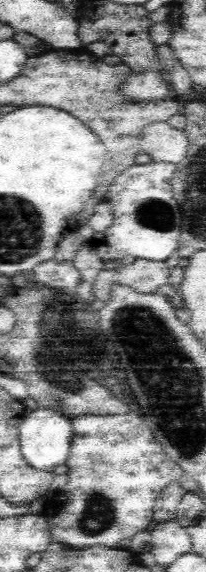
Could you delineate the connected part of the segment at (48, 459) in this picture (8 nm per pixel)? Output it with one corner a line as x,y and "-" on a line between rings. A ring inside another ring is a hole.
60,405
56,407
38,407
34,411
26,409
20,421
20,447
22,447
22,457
30,467
38,471
54,471
60,465
66,465
74,441
74,415
66,415

